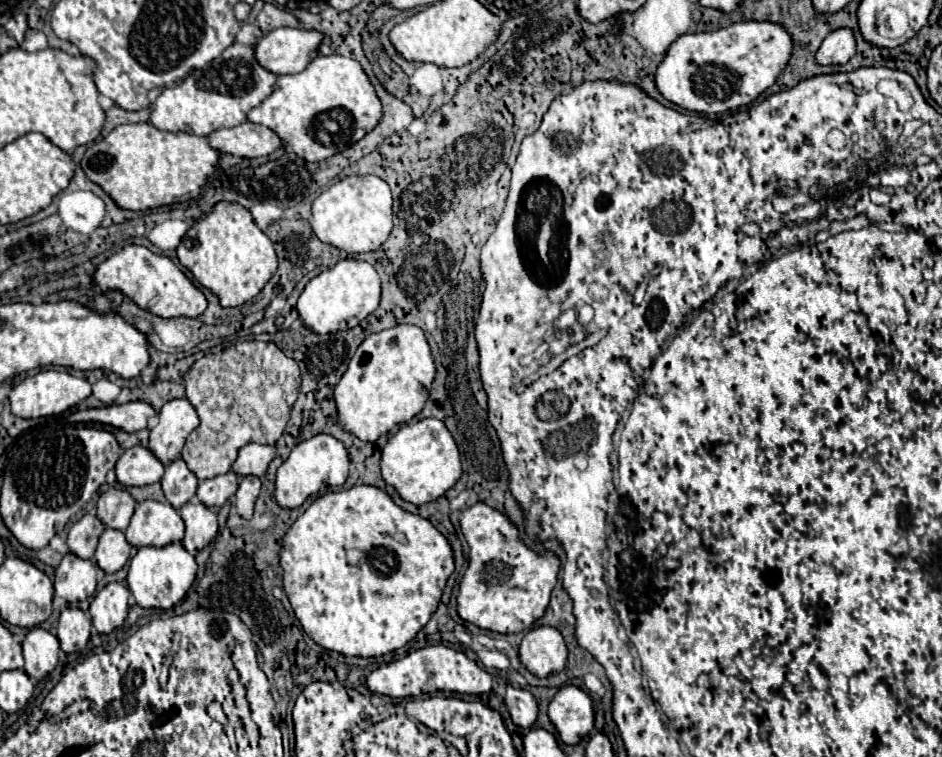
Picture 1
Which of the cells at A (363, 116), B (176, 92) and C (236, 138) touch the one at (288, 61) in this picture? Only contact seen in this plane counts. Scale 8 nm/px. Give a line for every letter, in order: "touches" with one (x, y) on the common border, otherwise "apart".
A: touches (300, 70)
B: touches (260, 64)
C: apart

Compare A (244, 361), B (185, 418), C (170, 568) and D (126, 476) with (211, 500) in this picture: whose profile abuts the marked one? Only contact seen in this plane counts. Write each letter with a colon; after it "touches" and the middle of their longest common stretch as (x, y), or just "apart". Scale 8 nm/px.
A: touches (214, 476)
B: apart
C: apart
D: apart

